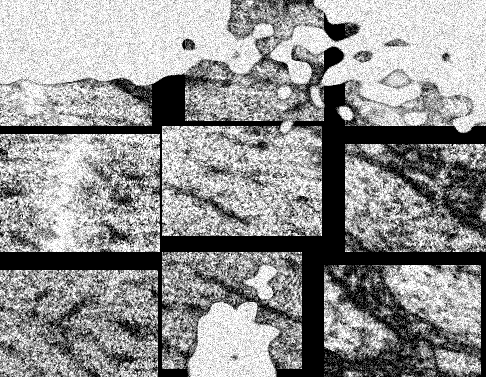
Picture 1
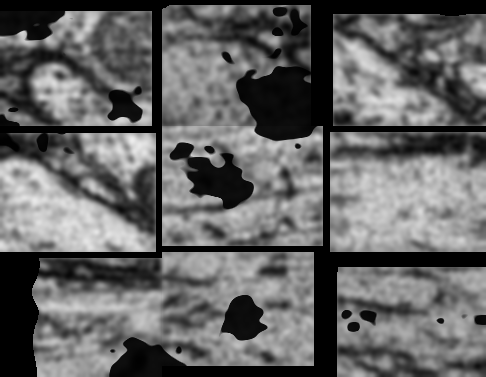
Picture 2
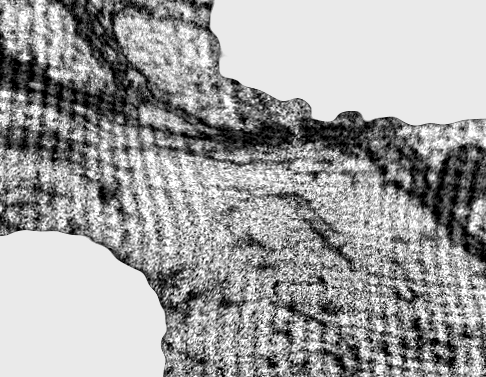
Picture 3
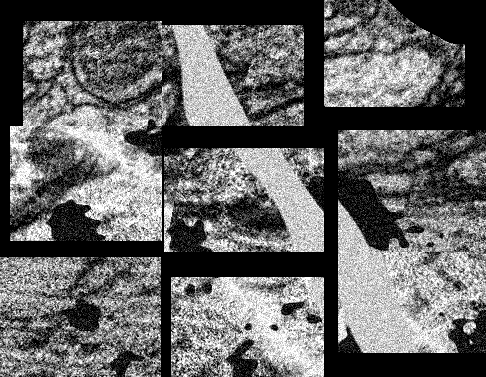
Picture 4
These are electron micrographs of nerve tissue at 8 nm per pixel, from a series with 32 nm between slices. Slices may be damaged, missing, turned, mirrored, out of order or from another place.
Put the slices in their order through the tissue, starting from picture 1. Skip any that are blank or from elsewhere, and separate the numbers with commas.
1, 4, 3, 2

